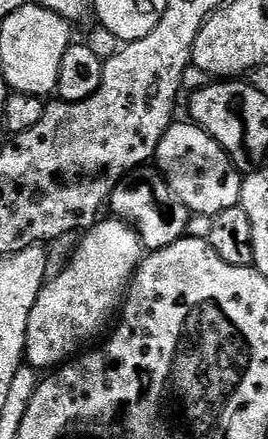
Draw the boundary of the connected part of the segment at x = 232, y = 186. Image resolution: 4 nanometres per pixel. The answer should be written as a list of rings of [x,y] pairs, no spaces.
[[[190,121],[172,122],[161,137],[154,162],[160,175],[177,193],[183,204],[196,215],[220,215],[225,209],[240,206],[244,176],[231,164],[231,158],[205,129]]]

